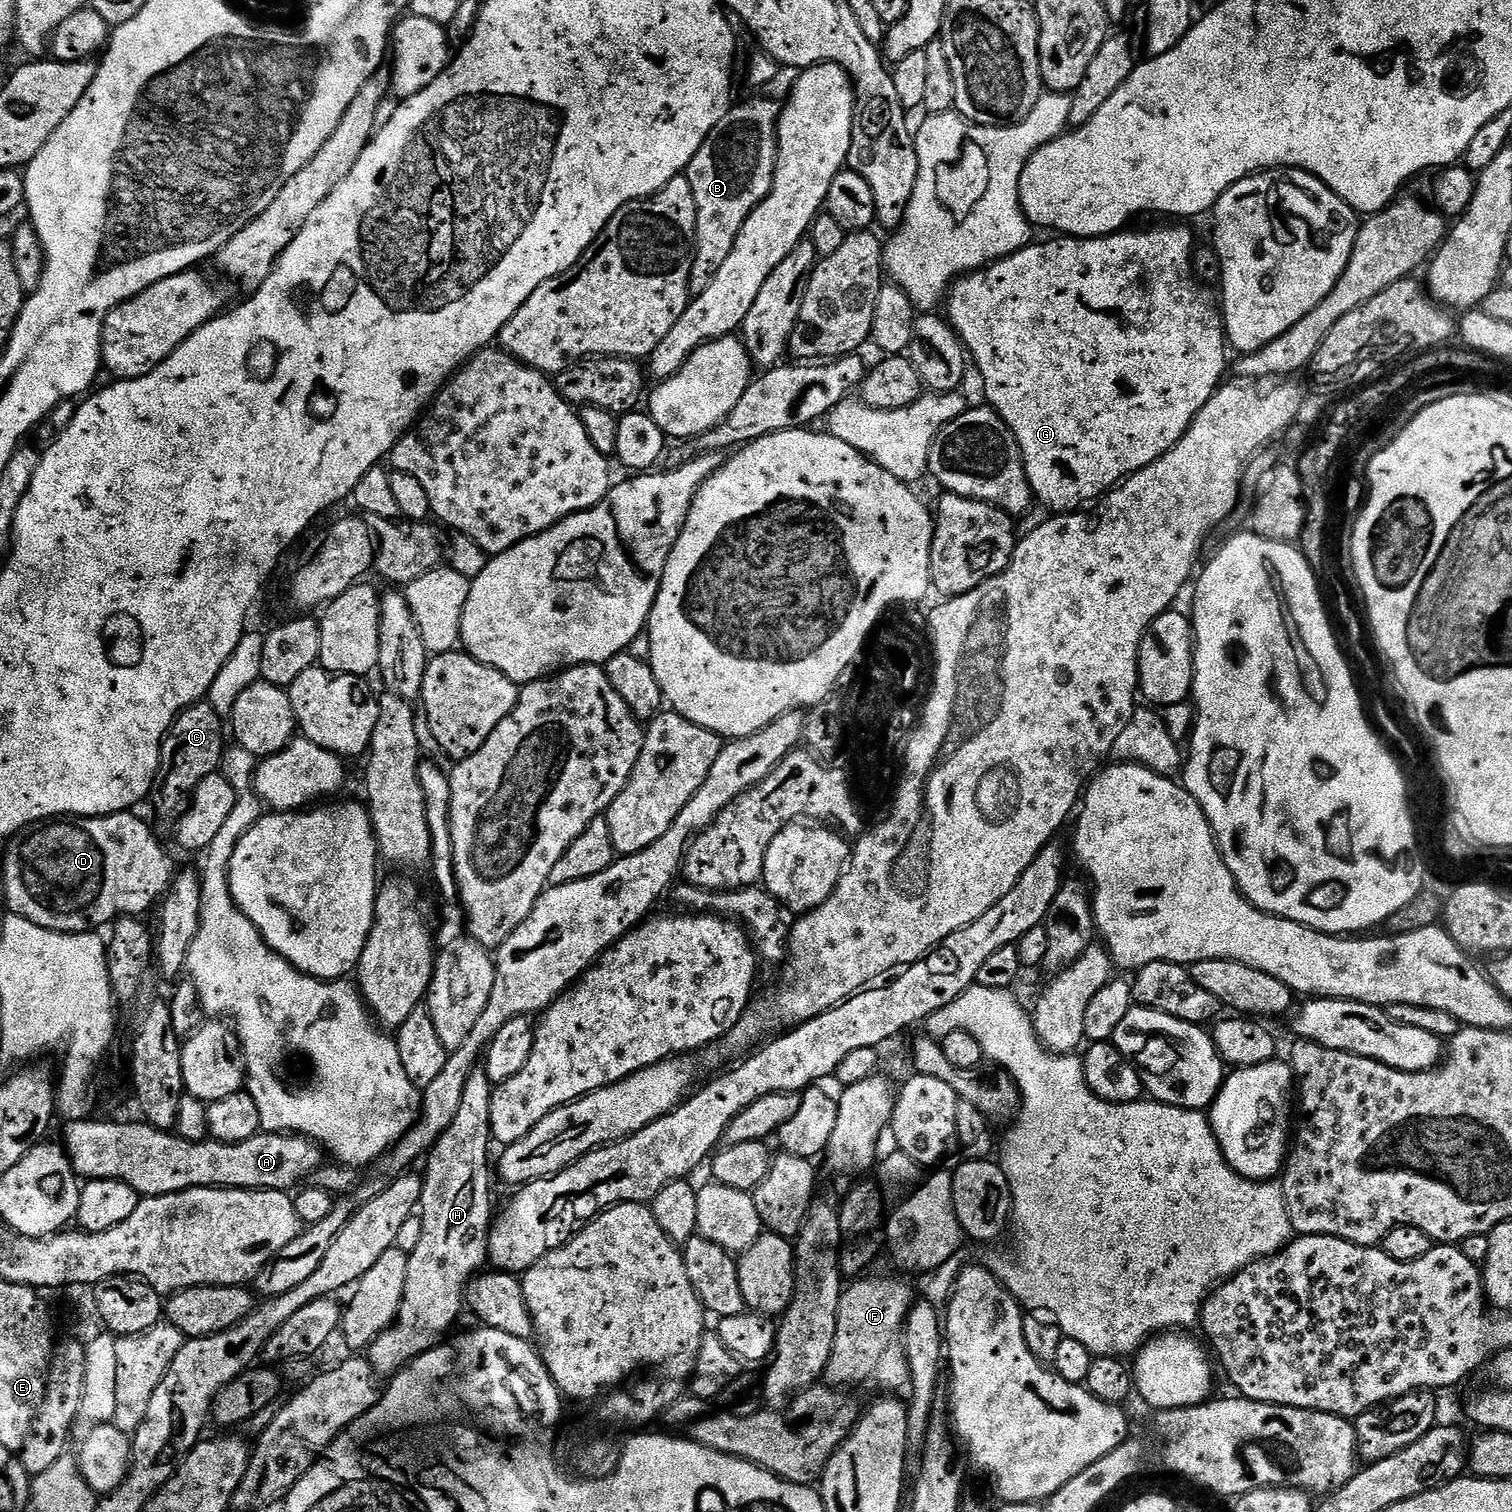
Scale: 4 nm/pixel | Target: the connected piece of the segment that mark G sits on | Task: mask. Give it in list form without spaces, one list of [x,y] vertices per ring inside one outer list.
[[[1148,228],[1145,232],[1128,231],[1129,230],[1121,230],[1119,232],[1114,232],[1111,236],[1096,236],[1092,240],[1052,238],[1056,240],[1048,240],[1045,244],[1033,242],[1029,244],[1028,247],[1015,252],[1012,256],[1003,256],[1001,260],[996,260],[992,264],[989,264],[987,268],[977,268],[975,272],[969,272],[959,277],[959,279],[949,287],[946,297],[946,308],[948,304],[946,319],[948,323],[951,324],[953,330],[960,333],[960,341],[964,343],[971,363],[974,365],[974,368],[976,364],[977,370],[980,371],[980,380],[984,383],[984,396],[989,400],[985,401],[990,405],[993,412],[996,412],[1004,419],[1006,426],[1016,435],[1016,441],[1018,442],[1020,453],[1024,459],[1026,478],[1032,487],[1033,497],[1056,514],[1075,512],[1083,509],[1085,506],[1091,505],[1093,502],[1099,501],[1101,497],[1111,492],[1113,488],[1127,480],[1128,477],[1134,475],[1138,470],[1142,470],[1146,466],[1150,466],[1150,462],[1162,458],[1162,454],[1166,454],[1170,451],[1170,449],[1184,437],[1186,430],[1194,422],[1194,418],[1197,414],[1202,410],[1202,406],[1206,406],[1206,402],[1210,402],[1210,398],[1215,394],[1216,389],[1221,387],[1222,381],[1225,379],[1225,377],[1223,378],[1224,348],[1226,349],[1224,318],[1221,309],[1218,307],[1217,297],[1213,295],[1213,293],[1211,296],[1211,294],[1203,288],[1205,285],[1201,283],[1194,271],[1194,243],[1192,244],[1191,230],[1188,228]]]

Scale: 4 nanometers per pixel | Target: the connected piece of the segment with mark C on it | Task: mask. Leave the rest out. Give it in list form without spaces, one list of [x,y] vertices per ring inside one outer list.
[[[207,699],[191,704],[189,708],[178,714],[178,718],[169,726],[164,736],[160,747],[156,782],[152,785],[150,805],[152,804],[158,819],[179,821],[192,799],[192,793],[202,782],[202,778],[217,775],[225,759],[223,758],[224,732],[226,736],[225,721]]]

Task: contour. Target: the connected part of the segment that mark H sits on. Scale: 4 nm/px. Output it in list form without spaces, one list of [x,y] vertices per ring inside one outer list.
[[[478,1066],[470,1074],[470,1082],[466,1082],[466,1090],[462,1094],[462,1106],[458,1106],[458,1118],[454,1118],[454,1122],[450,1122],[450,1130],[446,1130],[446,1134],[442,1134],[442,1138],[438,1141],[428,1160],[428,1173],[423,1173],[424,1192],[420,1196],[418,1205],[418,1215],[422,1222],[422,1238],[418,1242],[418,1246],[414,1246],[414,1250],[408,1253],[409,1266],[406,1271],[405,1293],[402,1296],[401,1308],[397,1312],[397,1318],[371,1345],[366,1349],[366,1358],[372,1364],[377,1377],[391,1378],[404,1368],[407,1368],[413,1360],[422,1355],[423,1352],[431,1352],[437,1347],[436,1344],[448,1331],[457,1327],[457,1320],[460,1313],[466,1308],[466,1289],[472,1283],[474,1277],[489,1263],[488,1259],[488,1233],[491,1232],[494,1223],[494,1211],[492,1212],[492,1176],[488,1173],[488,1143],[491,1145],[494,1140],[492,1131],[492,1093],[494,1085],[488,1080],[488,1075],[483,1067]]]

